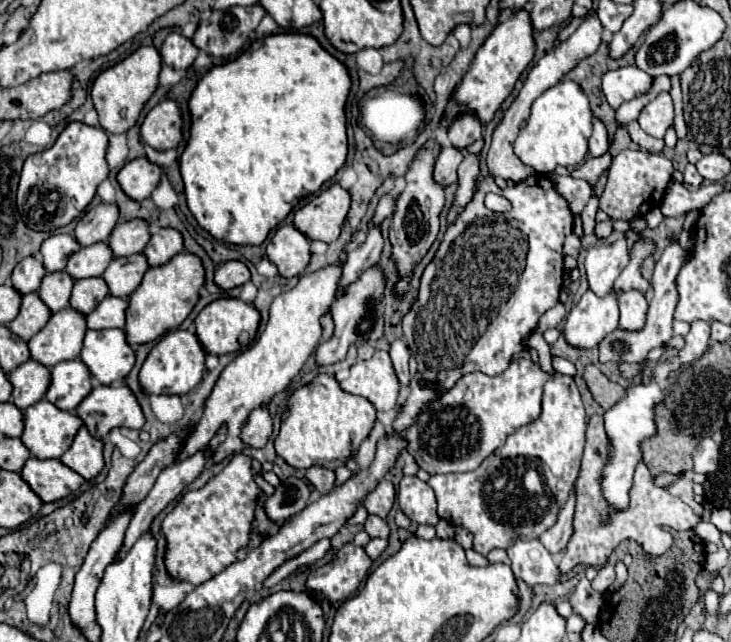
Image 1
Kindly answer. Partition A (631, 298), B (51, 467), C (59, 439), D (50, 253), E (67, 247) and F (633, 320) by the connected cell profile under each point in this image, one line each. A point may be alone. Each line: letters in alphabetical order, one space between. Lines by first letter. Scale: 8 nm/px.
A F
B
C
D E

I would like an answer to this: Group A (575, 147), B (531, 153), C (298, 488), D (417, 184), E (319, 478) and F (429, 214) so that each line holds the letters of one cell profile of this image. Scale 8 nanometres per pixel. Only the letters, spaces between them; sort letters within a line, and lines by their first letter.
A B
C
D F
E

